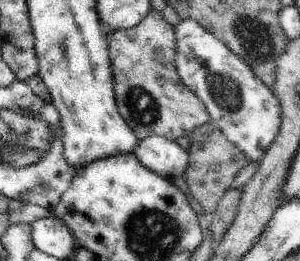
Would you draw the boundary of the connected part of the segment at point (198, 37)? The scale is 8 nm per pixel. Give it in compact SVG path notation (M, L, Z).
M185 19L179 21L173 29L177 41L176 67L182 83L203 103L211 117L210 123L215 125L239 151L245 153L248 164L261 161L281 128L279 99L263 81L260 81L243 59L239 59L223 41L207 32L199 23Z

